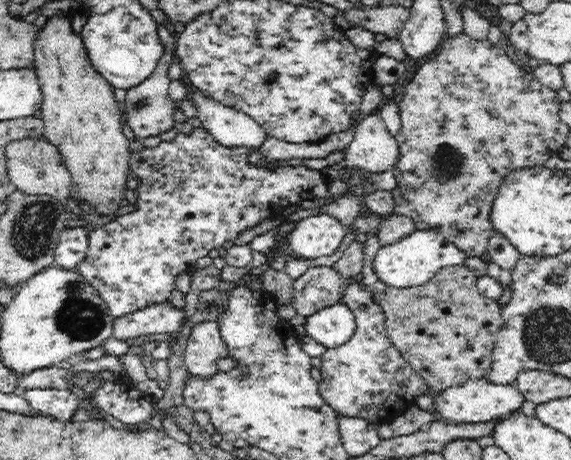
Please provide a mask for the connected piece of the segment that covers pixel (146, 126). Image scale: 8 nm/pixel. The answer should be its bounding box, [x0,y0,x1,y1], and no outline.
[117,24,176,141]

